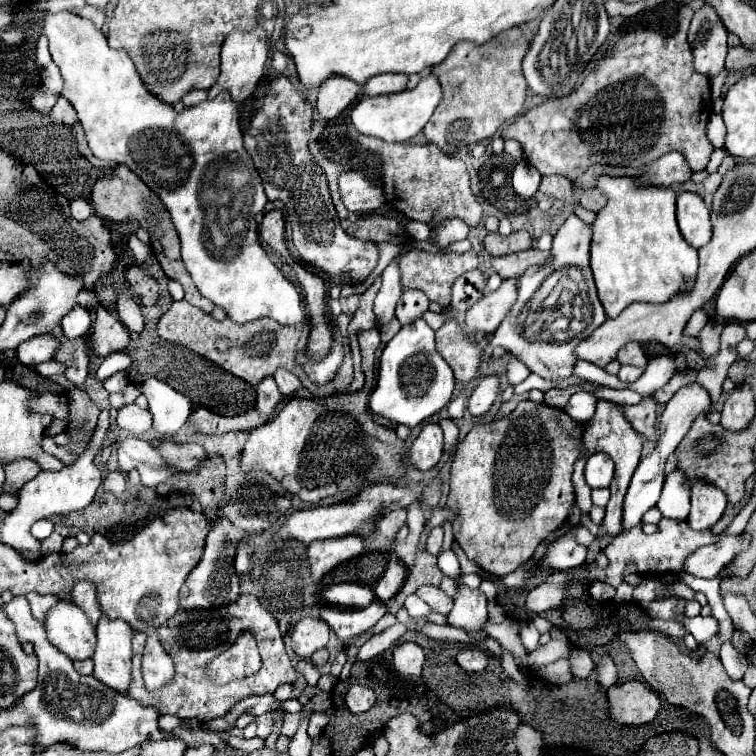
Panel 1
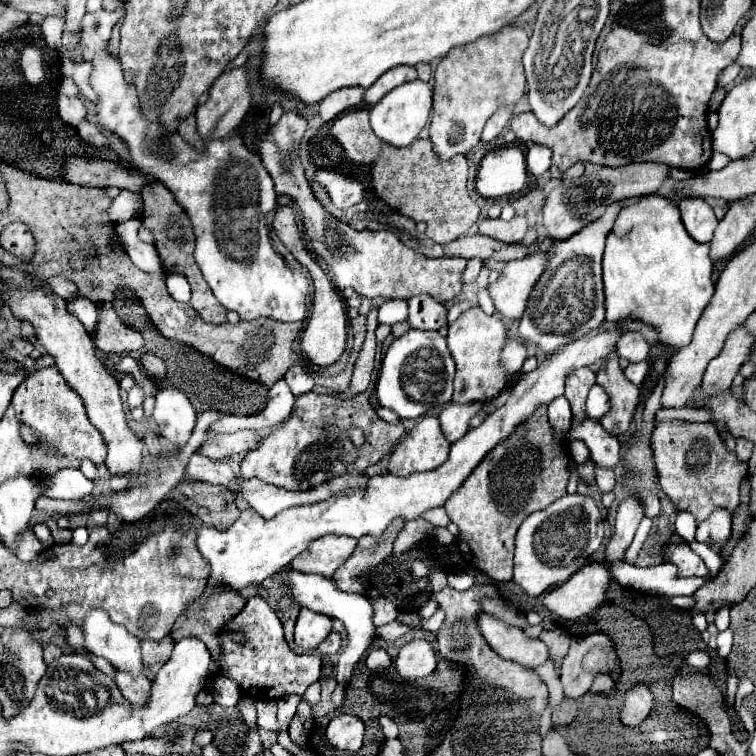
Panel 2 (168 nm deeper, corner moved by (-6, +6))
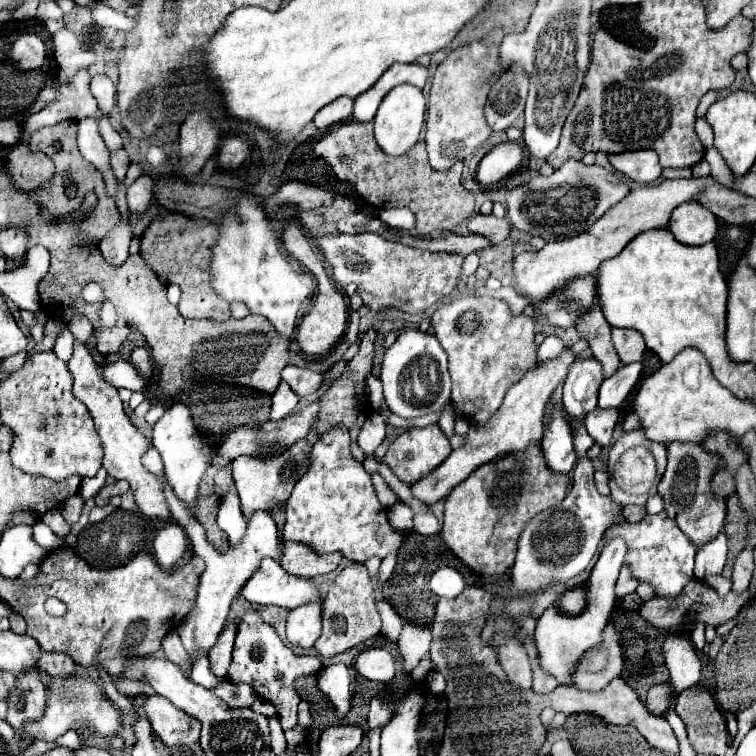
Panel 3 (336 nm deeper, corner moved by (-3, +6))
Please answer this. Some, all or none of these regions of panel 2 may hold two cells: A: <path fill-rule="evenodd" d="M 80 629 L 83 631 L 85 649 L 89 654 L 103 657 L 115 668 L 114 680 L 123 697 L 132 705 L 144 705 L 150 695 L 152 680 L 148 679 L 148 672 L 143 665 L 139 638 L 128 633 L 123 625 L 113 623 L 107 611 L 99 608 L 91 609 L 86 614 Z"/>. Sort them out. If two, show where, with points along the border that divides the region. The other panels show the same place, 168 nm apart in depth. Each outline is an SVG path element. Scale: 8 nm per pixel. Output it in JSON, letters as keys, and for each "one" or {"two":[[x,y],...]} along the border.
{"A":{"two":[[115,670],[123,669],[134,675],[144,674],[147,676]]}}

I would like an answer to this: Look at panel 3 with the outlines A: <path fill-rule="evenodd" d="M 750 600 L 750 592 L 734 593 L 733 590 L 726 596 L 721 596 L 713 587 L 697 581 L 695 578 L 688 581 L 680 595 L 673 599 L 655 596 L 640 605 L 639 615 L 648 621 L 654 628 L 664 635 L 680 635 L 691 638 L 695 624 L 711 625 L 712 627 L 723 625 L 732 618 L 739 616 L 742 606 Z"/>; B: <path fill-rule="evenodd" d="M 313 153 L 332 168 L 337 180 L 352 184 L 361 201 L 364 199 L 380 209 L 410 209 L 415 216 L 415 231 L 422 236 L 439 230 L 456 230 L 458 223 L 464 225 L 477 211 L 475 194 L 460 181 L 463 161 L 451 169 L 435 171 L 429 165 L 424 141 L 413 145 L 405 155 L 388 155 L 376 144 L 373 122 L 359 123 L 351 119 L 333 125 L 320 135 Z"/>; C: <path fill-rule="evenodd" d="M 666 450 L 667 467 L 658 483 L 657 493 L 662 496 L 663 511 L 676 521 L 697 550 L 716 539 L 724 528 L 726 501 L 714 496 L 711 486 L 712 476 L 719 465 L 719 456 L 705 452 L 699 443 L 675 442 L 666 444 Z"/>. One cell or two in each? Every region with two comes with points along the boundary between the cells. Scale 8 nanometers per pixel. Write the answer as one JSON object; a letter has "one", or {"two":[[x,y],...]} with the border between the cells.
{"A":"one","B":"one","C":"one"}

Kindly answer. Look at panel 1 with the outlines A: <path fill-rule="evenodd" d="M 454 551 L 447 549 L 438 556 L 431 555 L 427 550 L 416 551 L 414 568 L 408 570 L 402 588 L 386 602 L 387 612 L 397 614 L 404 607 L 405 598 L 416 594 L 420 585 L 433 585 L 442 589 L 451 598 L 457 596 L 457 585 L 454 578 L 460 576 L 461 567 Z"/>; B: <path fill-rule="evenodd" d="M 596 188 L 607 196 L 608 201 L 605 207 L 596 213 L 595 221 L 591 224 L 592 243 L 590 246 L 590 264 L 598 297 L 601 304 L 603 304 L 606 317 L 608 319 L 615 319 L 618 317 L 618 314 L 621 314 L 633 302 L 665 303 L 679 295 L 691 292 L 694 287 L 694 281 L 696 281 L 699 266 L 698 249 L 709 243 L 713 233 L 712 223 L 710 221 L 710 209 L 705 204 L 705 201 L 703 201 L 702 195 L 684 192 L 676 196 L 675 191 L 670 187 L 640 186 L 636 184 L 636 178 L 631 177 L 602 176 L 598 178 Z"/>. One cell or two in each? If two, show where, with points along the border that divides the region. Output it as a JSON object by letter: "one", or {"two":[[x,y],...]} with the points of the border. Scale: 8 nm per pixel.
{"A":{"two":[[438,556],[438,568],[447,576],[453,578]]},"B":{"two":[[676,196],[675,218],[678,229],[680,234],[697,249]]}}

